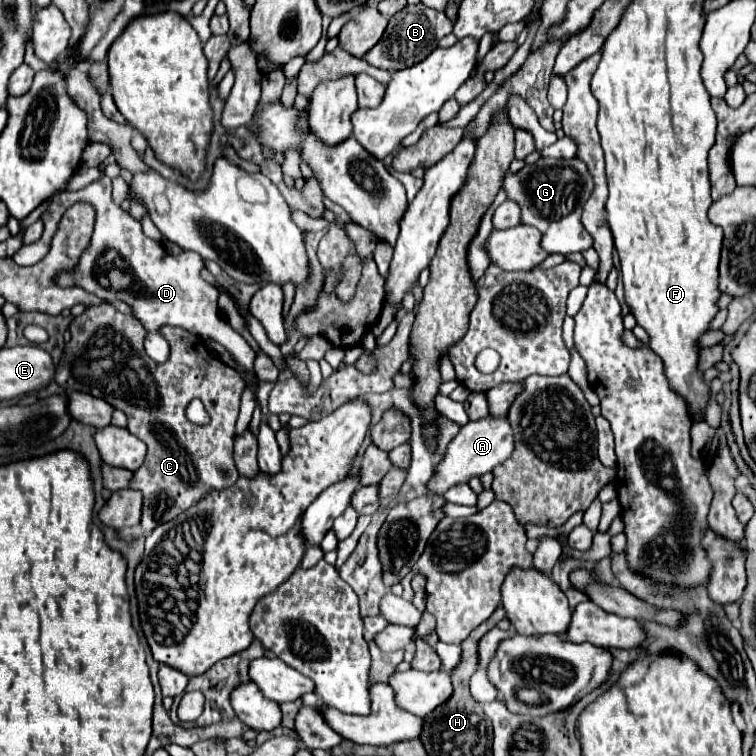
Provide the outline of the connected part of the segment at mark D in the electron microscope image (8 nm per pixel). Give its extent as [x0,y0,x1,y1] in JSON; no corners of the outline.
[68,198,256,370]

